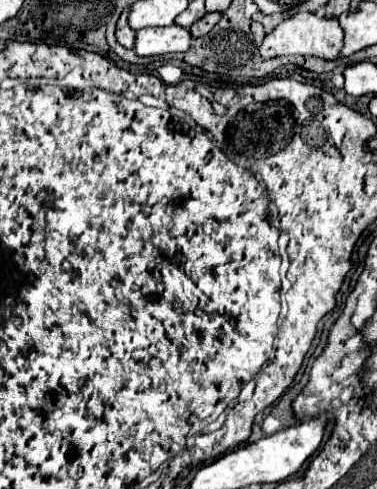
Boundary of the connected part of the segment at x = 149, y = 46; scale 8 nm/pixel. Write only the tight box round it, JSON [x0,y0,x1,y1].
[135,25,193,57]

